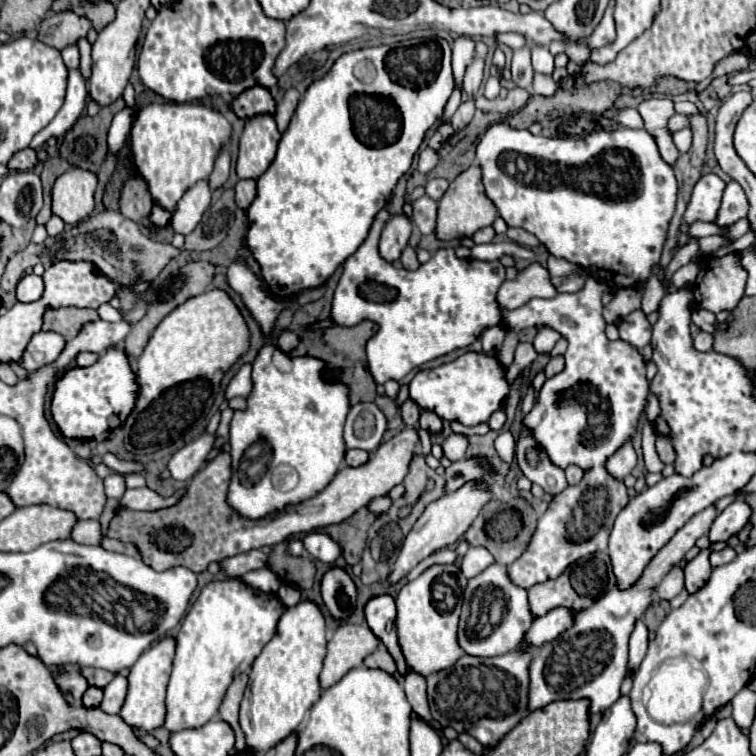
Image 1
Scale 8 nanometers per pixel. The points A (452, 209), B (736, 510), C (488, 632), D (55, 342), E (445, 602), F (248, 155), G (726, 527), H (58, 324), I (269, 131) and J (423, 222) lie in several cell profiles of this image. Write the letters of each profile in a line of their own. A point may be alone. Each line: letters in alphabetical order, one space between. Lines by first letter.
A
B G
C
D
E
F I
H
J

